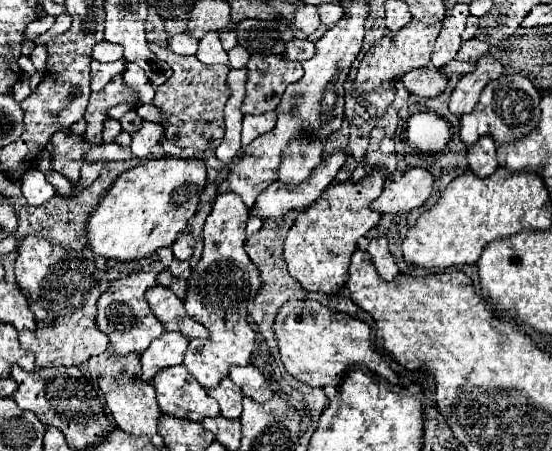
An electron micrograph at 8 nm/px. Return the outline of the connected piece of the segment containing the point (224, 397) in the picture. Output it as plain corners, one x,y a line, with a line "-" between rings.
225,377
219,387
209,389
207,393
209,393
213,399
217,399
217,403
219,403
219,407
221,407
221,415
223,415
225,419
239,419
243,393
241,393
241,389
239,389
229,377

